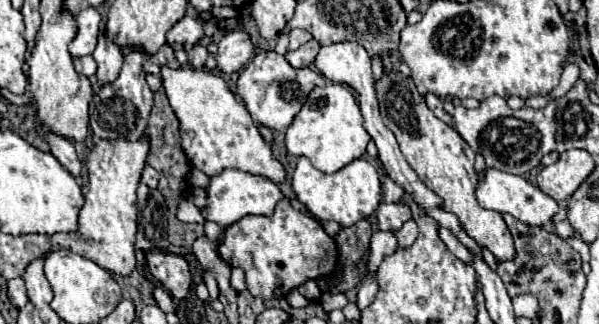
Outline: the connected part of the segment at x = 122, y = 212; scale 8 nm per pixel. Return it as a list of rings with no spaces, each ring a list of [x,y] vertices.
[[[148,135],[136,143],[128,139],[102,139],[98,141],[86,159],[88,169],[88,193],[84,195],[84,207],[78,217],[78,229],[72,233],[56,233],[52,237],[52,249],[70,249],[114,275],[130,275],[134,257],[134,237],[136,237],[136,189],[140,173],[146,165],[150,143]]]

